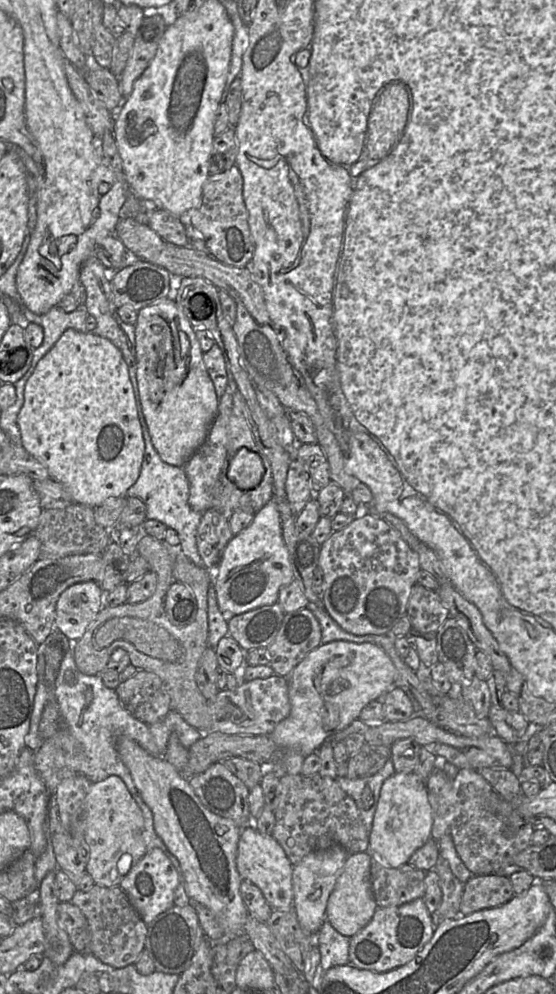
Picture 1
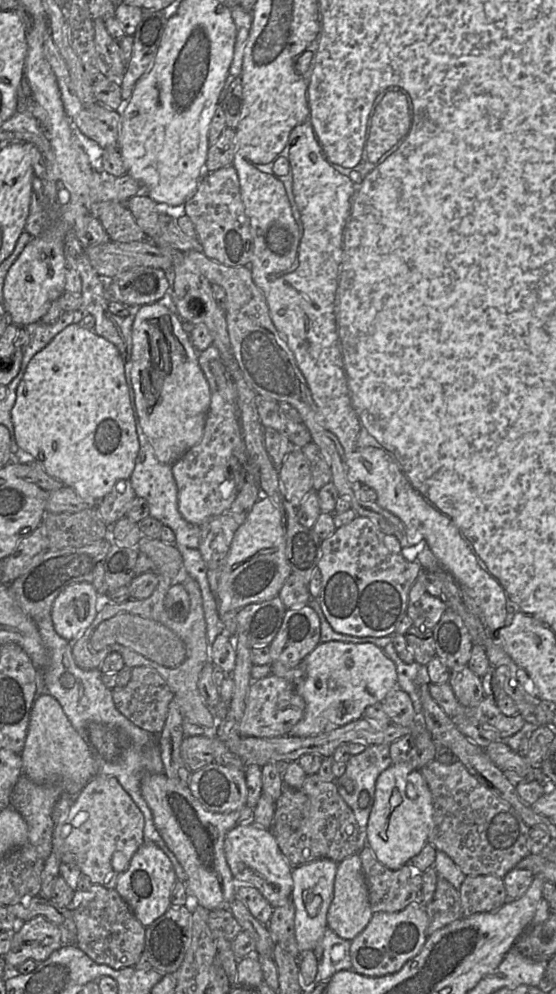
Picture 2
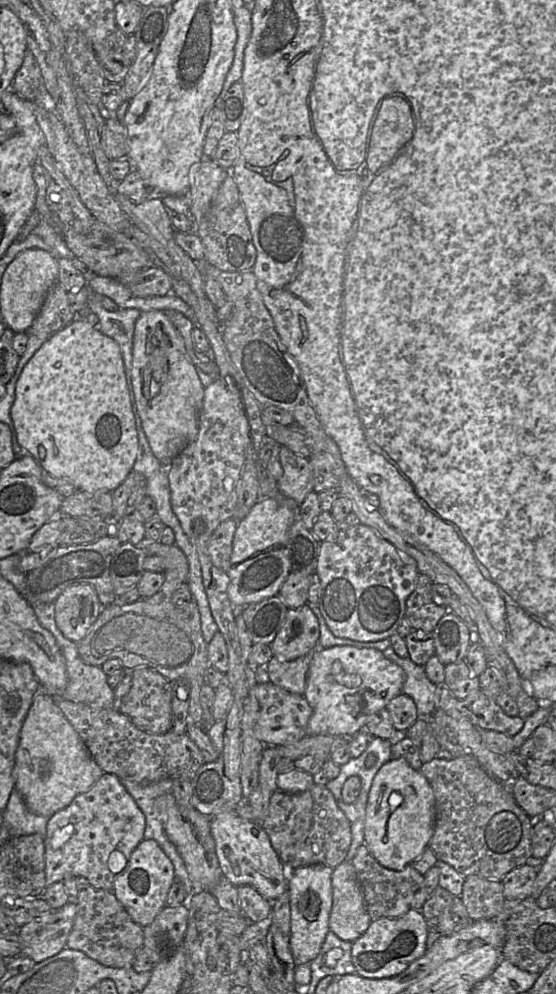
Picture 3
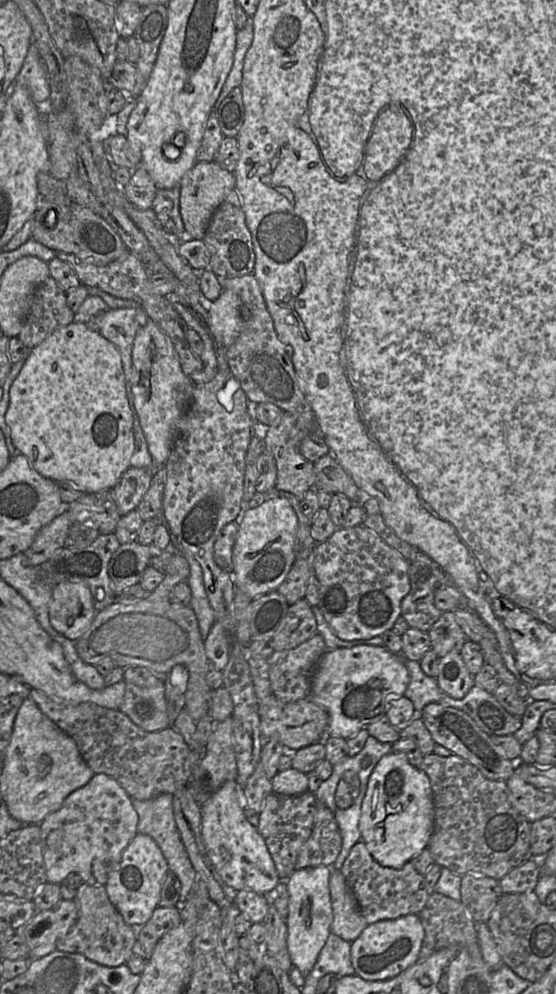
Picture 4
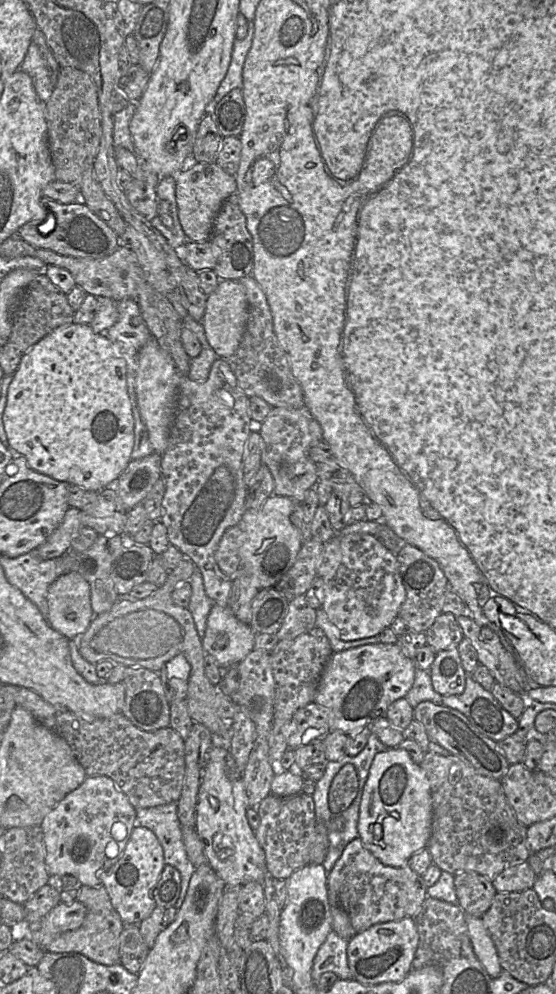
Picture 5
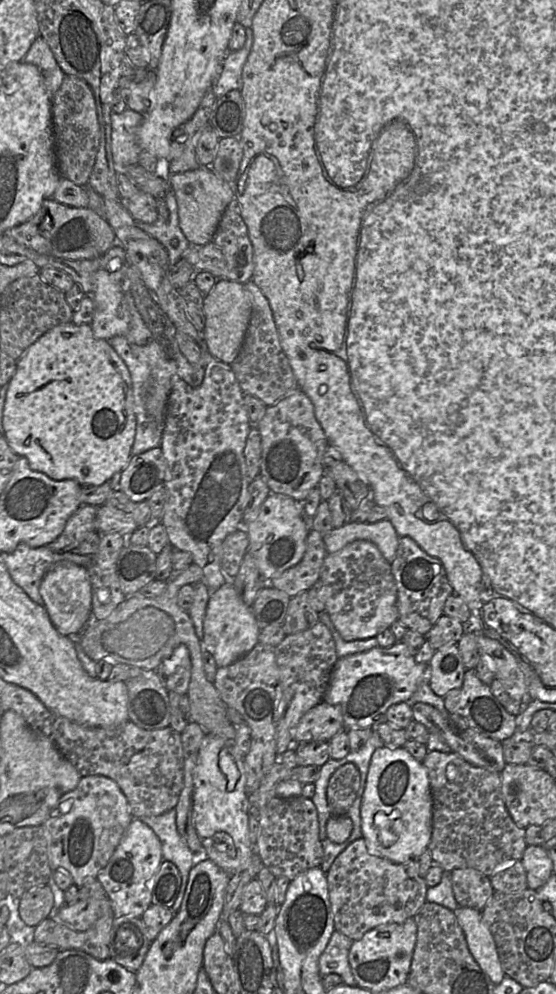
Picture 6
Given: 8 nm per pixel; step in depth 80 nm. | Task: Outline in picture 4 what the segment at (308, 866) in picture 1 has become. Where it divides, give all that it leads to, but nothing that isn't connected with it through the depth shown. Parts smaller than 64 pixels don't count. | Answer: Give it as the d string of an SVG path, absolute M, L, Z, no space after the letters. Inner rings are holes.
M315 866L294 870L287 878L286 884L289 893L287 926L287 947L294 967L302 975L307 974L313 966L323 948L333 920L329 878L332 867Z

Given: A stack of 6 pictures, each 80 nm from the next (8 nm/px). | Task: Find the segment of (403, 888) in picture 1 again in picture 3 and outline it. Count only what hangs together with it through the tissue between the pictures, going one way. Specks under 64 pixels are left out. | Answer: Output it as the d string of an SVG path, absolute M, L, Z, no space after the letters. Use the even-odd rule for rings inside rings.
M365 844L357 849L351 863L355 868L366 909L372 921L382 917L400 917L410 910L421 910L430 896L426 890L424 876L411 864L401 871L385 868L376 861Z

